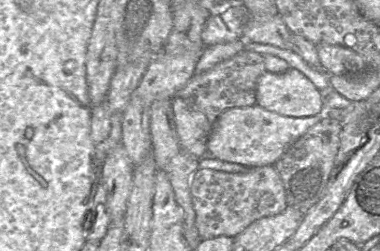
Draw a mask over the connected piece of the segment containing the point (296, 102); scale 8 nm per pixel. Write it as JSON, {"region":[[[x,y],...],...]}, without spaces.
{"region":[[[290,68],[284,73],[264,73],[258,80],[257,105],[283,116],[304,118],[323,115],[323,94],[303,73]]]}

